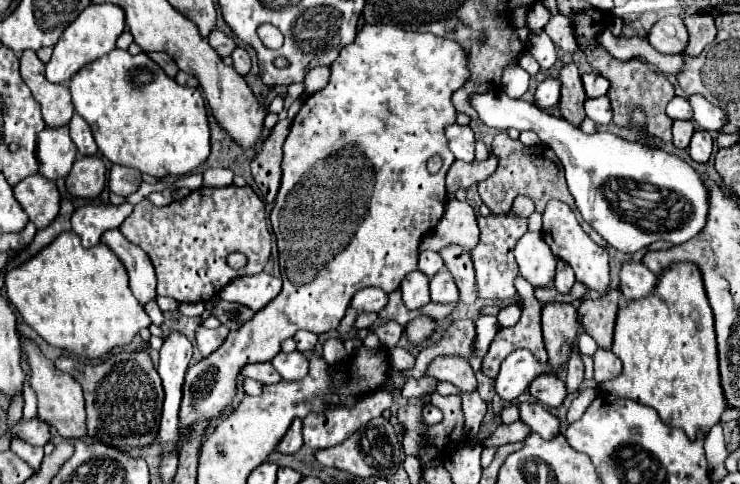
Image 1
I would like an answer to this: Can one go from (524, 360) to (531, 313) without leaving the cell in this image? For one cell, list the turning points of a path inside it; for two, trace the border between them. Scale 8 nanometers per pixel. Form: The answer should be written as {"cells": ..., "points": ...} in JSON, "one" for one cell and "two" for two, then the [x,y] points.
{"cells":"two","points":[[499,372],[503,360],[515,352],[515,350],[530,350],[531,354],[534,354],[535,358],[539,359],[539,362],[547,363],[548,361]]}

